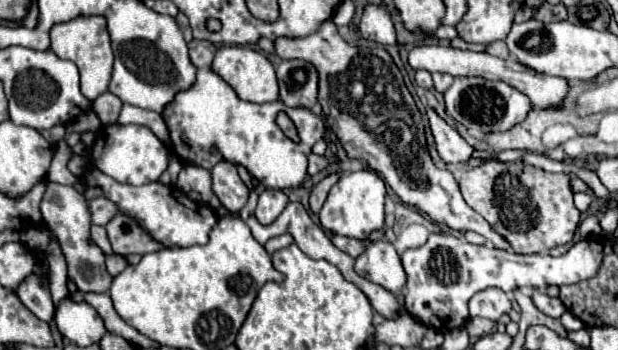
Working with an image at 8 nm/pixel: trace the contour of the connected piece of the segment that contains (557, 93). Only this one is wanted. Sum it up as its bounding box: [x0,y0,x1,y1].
[409,46,569,108]

